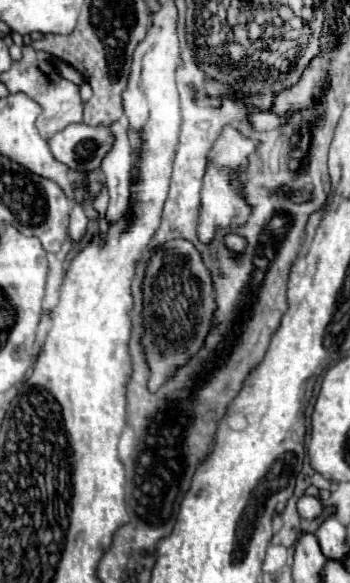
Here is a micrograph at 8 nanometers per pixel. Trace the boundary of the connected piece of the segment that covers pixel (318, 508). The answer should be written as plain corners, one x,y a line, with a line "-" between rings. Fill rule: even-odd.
302,496
298,500
298,514
304,520
314,520
322,512
322,502
314,496

